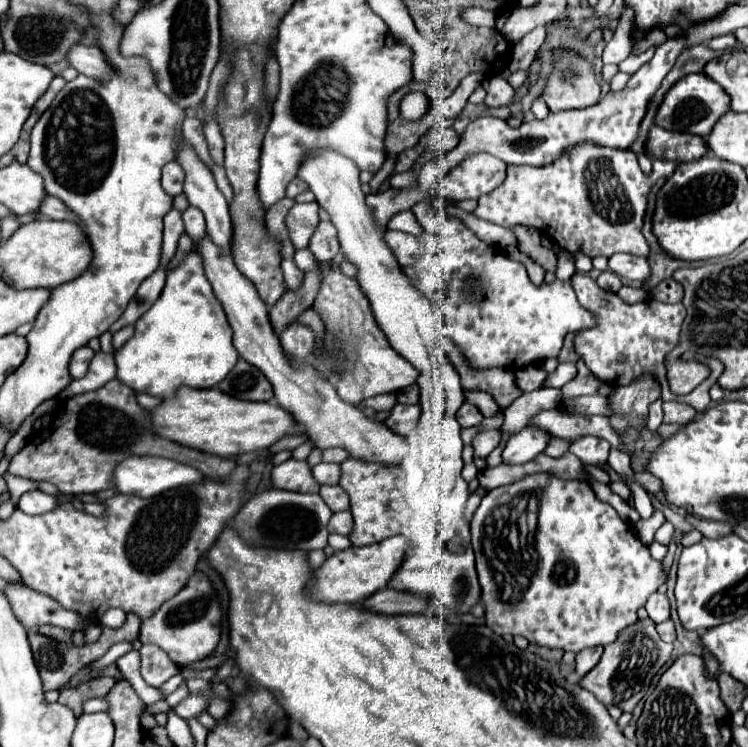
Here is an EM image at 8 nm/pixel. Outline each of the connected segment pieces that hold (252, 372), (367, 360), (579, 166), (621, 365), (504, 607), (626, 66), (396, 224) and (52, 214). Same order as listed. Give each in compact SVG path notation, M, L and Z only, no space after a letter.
M239 360L217 388L239 400L267 402L273 398L273 388L269 380L263 376L263 372L259 372L259 368L247 364L245 360Z
M331 268L323 270L323 288L319 290L313 308L321 314L327 330L335 332L341 342L341 352L335 360L335 370L339 374L335 388L345 402L359 404L365 398L385 392L399 392L401 388L417 382L419 372L415 372L415 368L411 368L411 364L407 364L407 360L403 360L403 356L391 348L381 328L375 324L369 302L355 278L341 272L331 272Z
M579 144L575 146L567 156L541 166L509 166L505 182L495 188L495 192L489 192L487 196L479 198L479 206L475 210L475 216L505 226L529 226L551 238L559 248L567 252L583 252L585 256L611 256L615 252L627 252L635 256L647 258L649 246L641 234L643 226L643 214L647 206L647 194L649 188L659 178L669 178L673 175L677 162L654 159L651 176L645 176L637 164L637 154L631 150L617 150L617 148L603 148L595 144Z
M573 274L571 278L573 288L577 292L579 304L587 308L589 312L595 312L595 328L581 332L575 338L575 350L585 360L587 368L601 380L617 386L627 386L633 382L639 382L645 374L653 374L657 384L661 386L661 398L663 402L683 402L693 406L697 412L705 410L709 406L709 388L717 382L719 374L723 372L723 364L711 356L697 354L699 360L705 360L705 364L711 368L711 374L707 380L703 380L693 392L687 396L675 396L665 378L665 354L673 350L673 346L679 342L681 322L685 318L685 306L683 304L665 304L659 300L645 300L639 304L625 304L617 294L603 290L597 286L593 278L587 274Z
M535 472L529 476L523 476L521 480L499 486L489 490L479 508L473 512L471 518L471 536L473 536L473 550L475 550L475 562L477 562L477 574L479 584L483 588L483 606L487 608L487 626L497 634L511 634L511 636L525 636L529 642L535 642L539 646L547 648L561 648L569 652L579 652L591 646L607 646L613 644L619 636L619 632L631 624L637 622L637 610L647 602L647 596L655 594L661 584L667 582L667 572L663 570L663 562L655 560L649 554L649 548L639 542L633 528L619 518L619 514L605 502L601 502L587 480L563 480L557 474L551 472Z
M649 48L646 52L639 56L635 56L633 54L630 54L629 57L627 57L624 61L622 61L619 65L619 71L628 73L628 74L634 74L643 64L646 64L651 60L653 57L653 54L655 52L655 48Z
M411 210L395 214L389 220L387 228L389 230L397 230L397 232L407 232L407 234L413 234L413 236L421 236L421 232L423 232L423 228L419 228L419 222L415 220L415 216L413 216Z
M45 196L43 202L41 202L41 208L39 212L45 216L45 218L51 218L51 220L73 220L75 222L75 216L71 212L67 212L65 204L53 196Z

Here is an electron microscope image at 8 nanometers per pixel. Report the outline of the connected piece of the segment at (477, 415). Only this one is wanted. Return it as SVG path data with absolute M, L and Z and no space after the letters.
M463 404L463 408L459 408L459 412L457 412L457 416L455 416L457 420L459 420L459 424L463 426L463 428L471 428L471 426L477 426L481 420L483 420L483 416L481 416L481 412L475 408L475 406L471 406L471 404Z

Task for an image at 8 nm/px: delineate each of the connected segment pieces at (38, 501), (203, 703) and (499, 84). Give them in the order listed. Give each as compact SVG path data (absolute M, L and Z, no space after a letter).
M41 490L25 492L19 500L19 510L25 514L45 514L45 512L55 510L57 506L59 506L59 498L45 494Z
M189 694L177 708L175 708L175 714L181 716L183 720L189 720L193 716L197 716L199 712L203 712L207 708L207 698L201 698L201 696L193 696Z
M495 75L486 81L485 105L499 108L514 104L514 89L507 80Z

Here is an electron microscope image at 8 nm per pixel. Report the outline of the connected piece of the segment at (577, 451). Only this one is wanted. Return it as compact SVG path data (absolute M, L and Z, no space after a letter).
M583 436L571 442L569 448L581 462L589 464L605 464L609 456L609 442L597 436Z

